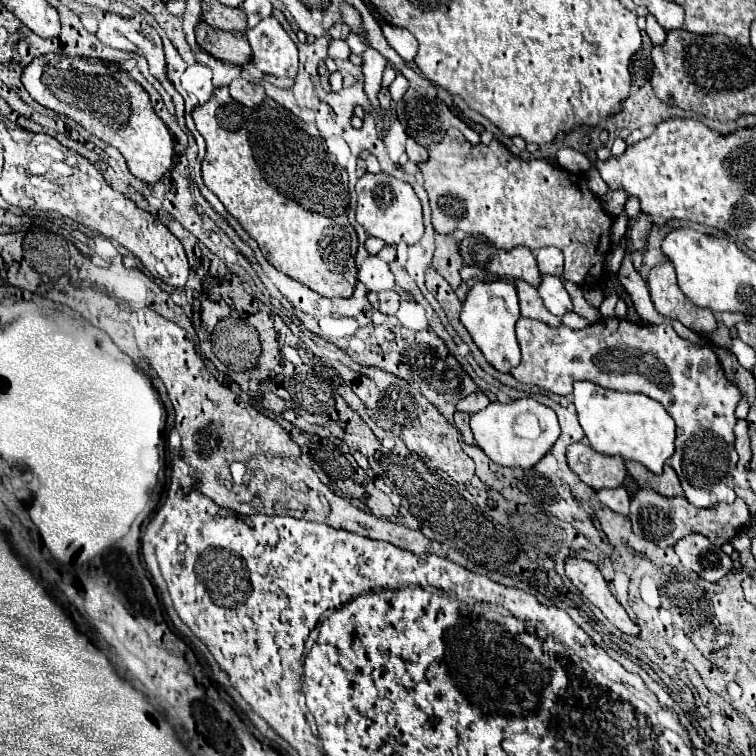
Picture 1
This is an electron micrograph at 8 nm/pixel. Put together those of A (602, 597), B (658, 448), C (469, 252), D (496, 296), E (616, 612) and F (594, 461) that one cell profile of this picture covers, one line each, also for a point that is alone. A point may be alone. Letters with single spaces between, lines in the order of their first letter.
A E
B
C
D
F

